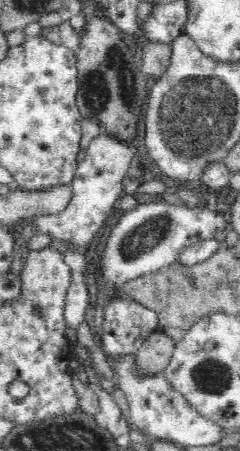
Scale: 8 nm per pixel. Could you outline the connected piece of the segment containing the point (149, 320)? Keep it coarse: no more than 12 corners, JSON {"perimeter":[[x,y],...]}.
{"perimeter":[[126,297],[104,307],[106,356],[137,353],[158,313]]}

